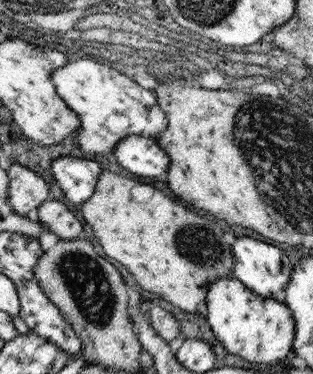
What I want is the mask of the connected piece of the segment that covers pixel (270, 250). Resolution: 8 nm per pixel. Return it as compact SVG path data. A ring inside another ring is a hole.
M233 236L231 244L232 275L248 290L259 297L271 298L282 303L285 297L285 286L288 282L292 267L291 260L279 246L255 240L246 236Z

